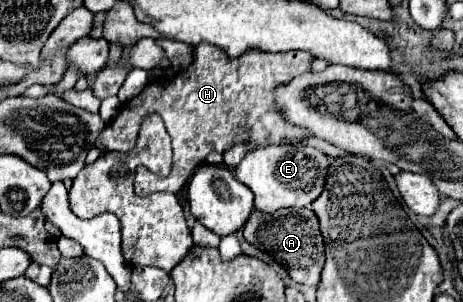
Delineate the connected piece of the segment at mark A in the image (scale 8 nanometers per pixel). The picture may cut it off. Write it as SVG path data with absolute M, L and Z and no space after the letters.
M306 207L306 209L278 209L276 213L268 215L262 211L254 211L244 225L244 239L264 251L268 257L272 257L276 263L280 263L292 281L300 285L318 285L320 283L320 273L326 261L324 255L324 239L320 233L318 217L316 213Z

